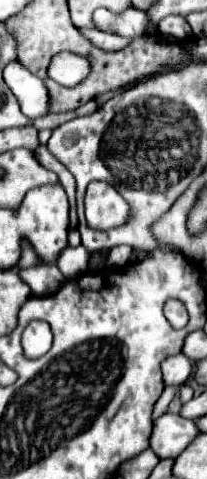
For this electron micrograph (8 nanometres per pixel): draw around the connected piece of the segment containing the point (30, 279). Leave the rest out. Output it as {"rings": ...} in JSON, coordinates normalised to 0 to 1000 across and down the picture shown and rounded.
{"rings":[[[198,553],[101,566],[101,582],[140,591],[159,616],[237,616],[285,603],[285,562],[266,553]]]}

